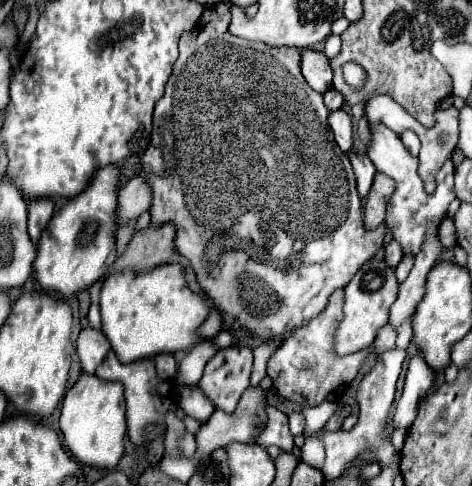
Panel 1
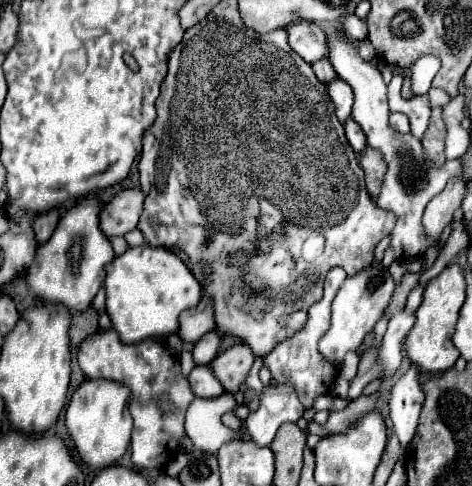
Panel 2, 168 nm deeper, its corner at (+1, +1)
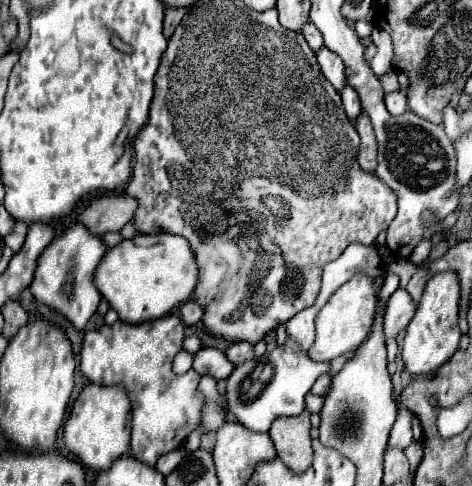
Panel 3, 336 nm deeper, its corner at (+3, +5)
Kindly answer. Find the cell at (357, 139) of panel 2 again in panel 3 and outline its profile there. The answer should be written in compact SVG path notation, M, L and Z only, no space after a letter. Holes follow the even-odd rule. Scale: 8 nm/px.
M346 85L344 91L340 93L340 97L342 97L344 111L348 113L348 119L350 119L350 121L356 121L356 117L362 113L362 109L360 109L360 99L358 99L356 91L354 91L350 85Z

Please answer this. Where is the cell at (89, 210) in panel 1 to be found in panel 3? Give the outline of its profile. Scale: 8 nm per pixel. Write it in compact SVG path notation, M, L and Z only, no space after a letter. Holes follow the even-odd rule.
M70 225L62 235L54 237L40 255L34 281L30 285L34 299L62 313L76 329L84 329L100 303L100 291L92 283L92 277L106 251L108 247L102 237L92 237L84 225Z

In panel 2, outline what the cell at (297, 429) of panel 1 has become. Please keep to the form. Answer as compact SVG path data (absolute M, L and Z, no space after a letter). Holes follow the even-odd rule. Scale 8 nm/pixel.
M268 385L260 393L258 409L246 417L246 431L252 441L268 447L282 423L296 423L304 415L304 407L294 391L294 385Z

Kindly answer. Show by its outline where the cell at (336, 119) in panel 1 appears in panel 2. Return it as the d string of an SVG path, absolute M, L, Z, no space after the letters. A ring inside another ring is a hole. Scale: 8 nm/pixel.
M334 79L328 83L328 95L336 105L338 119L344 123L346 117L350 117L350 109L352 109L352 101L354 101L350 85L344 79Z

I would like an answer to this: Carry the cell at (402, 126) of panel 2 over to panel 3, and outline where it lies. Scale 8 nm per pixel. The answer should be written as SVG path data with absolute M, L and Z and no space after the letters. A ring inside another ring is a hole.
M388 93L384 101L386 101L386 109L388 109L392 115L402 115L402 113L408 111L406 95L404 95L404 93Z

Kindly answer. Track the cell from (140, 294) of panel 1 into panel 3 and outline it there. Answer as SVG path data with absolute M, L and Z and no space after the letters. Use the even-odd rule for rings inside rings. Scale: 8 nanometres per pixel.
M140 233L132 239L124 239L116 247L108 249L94 275L94 285L102 297L118 313L120 321L130 325L166 317L174 307L192 297L196 283L198 265L188 241L170 233Z

